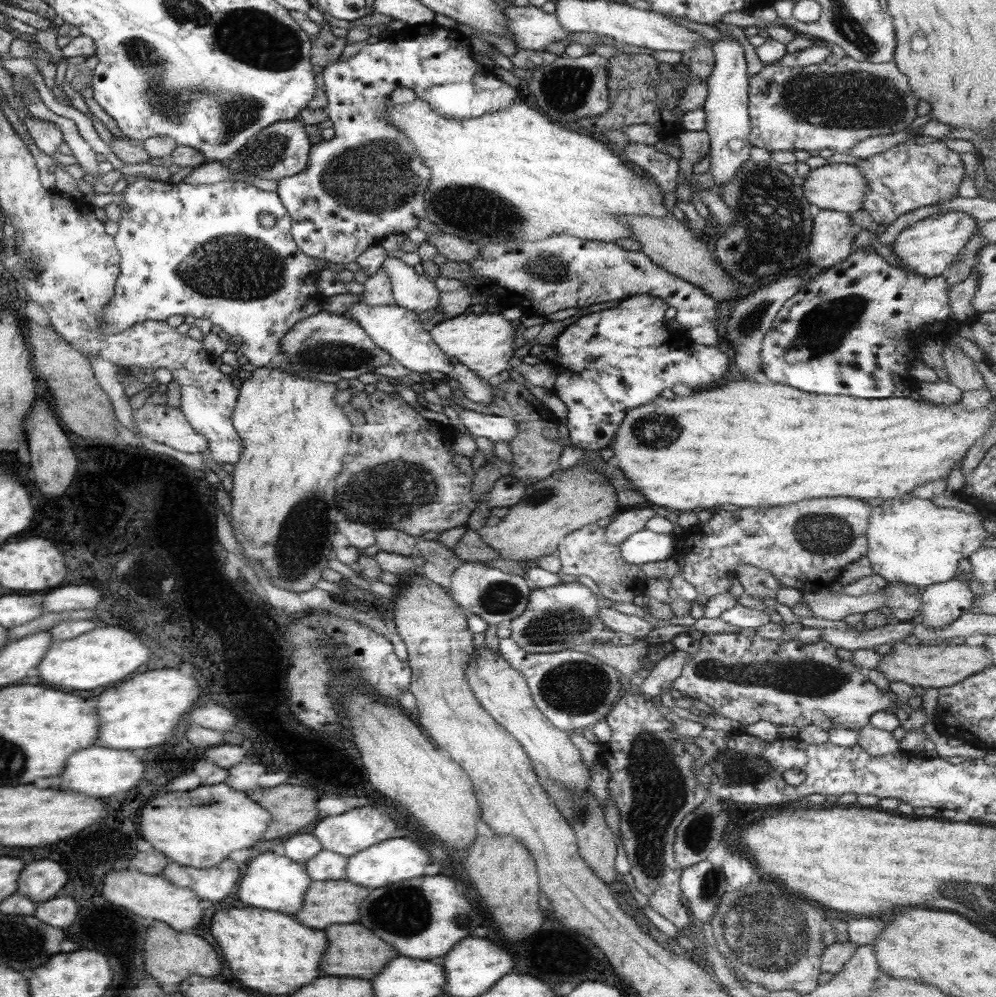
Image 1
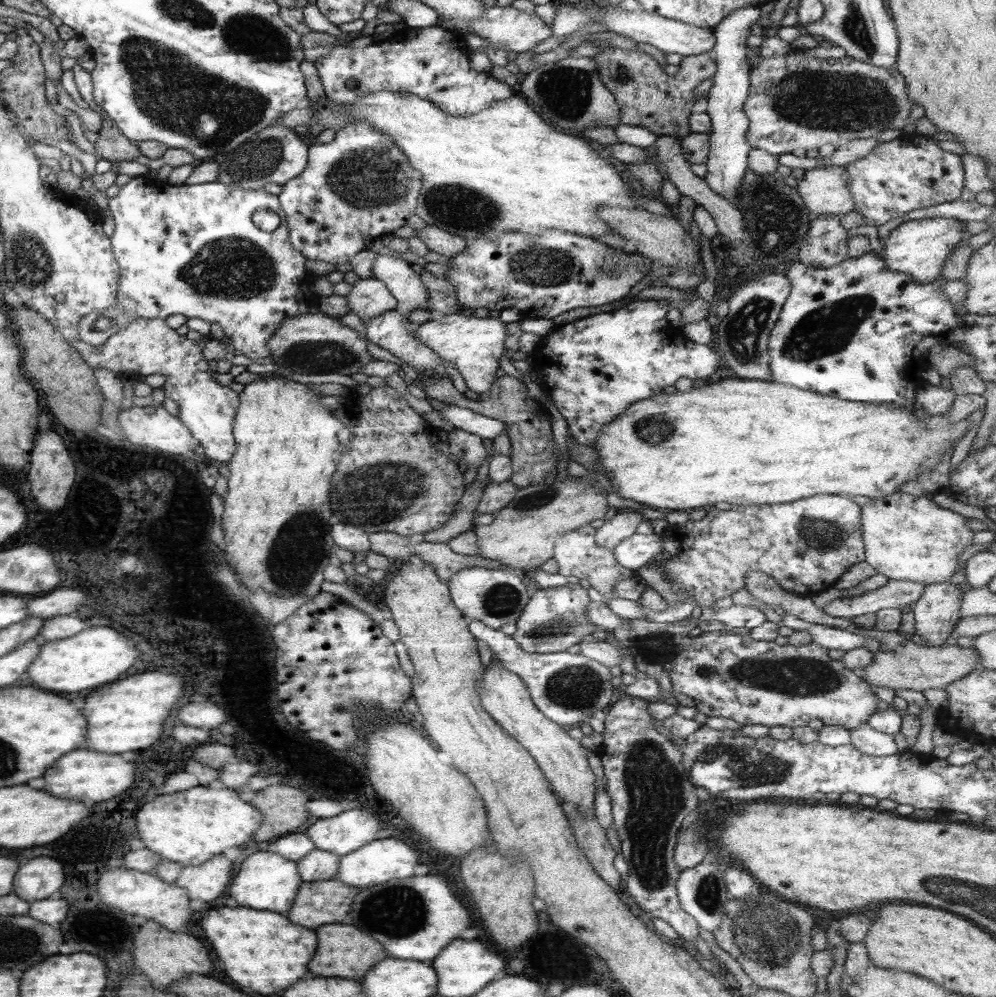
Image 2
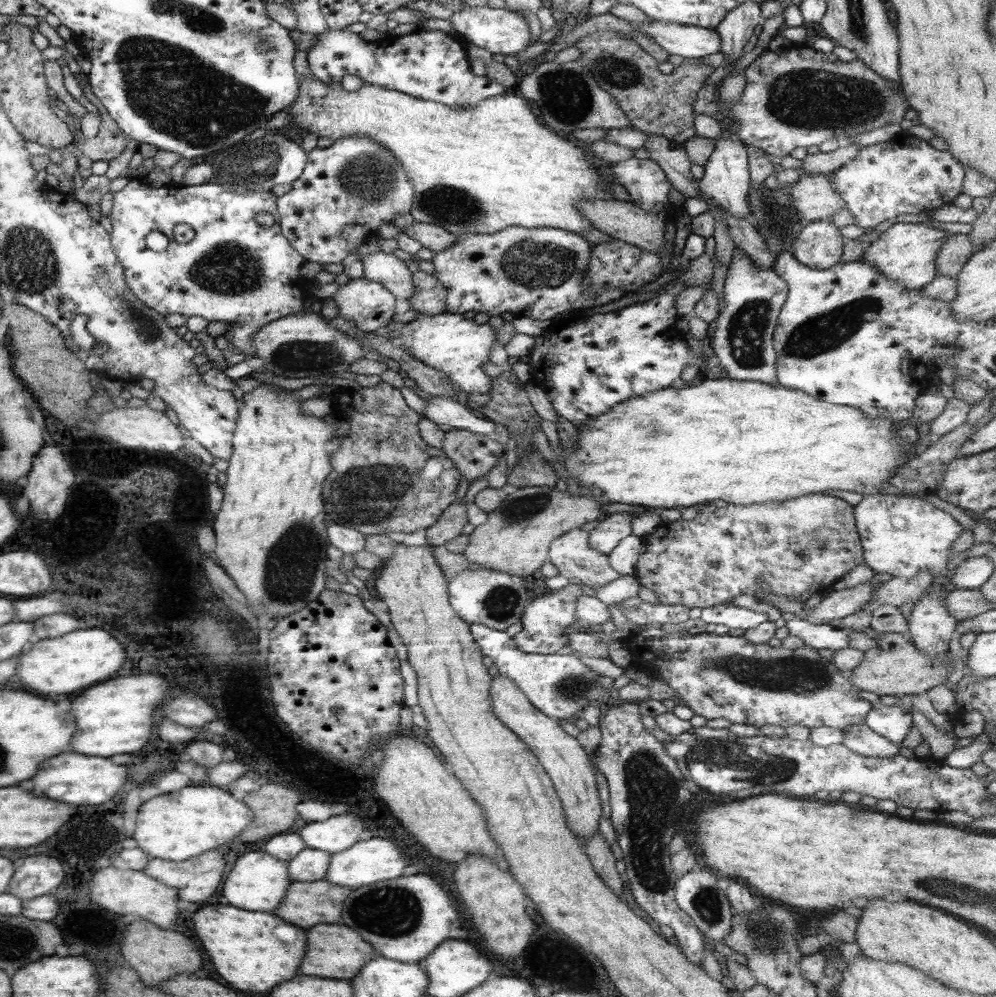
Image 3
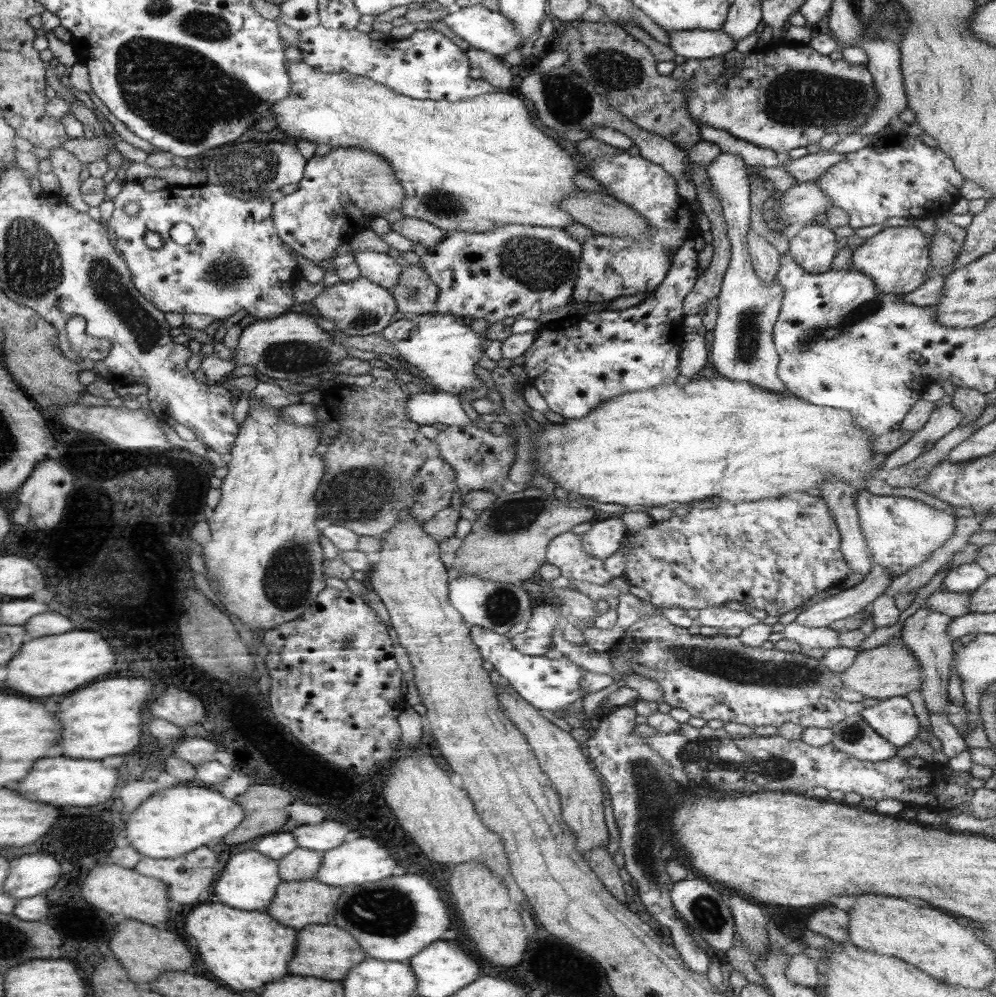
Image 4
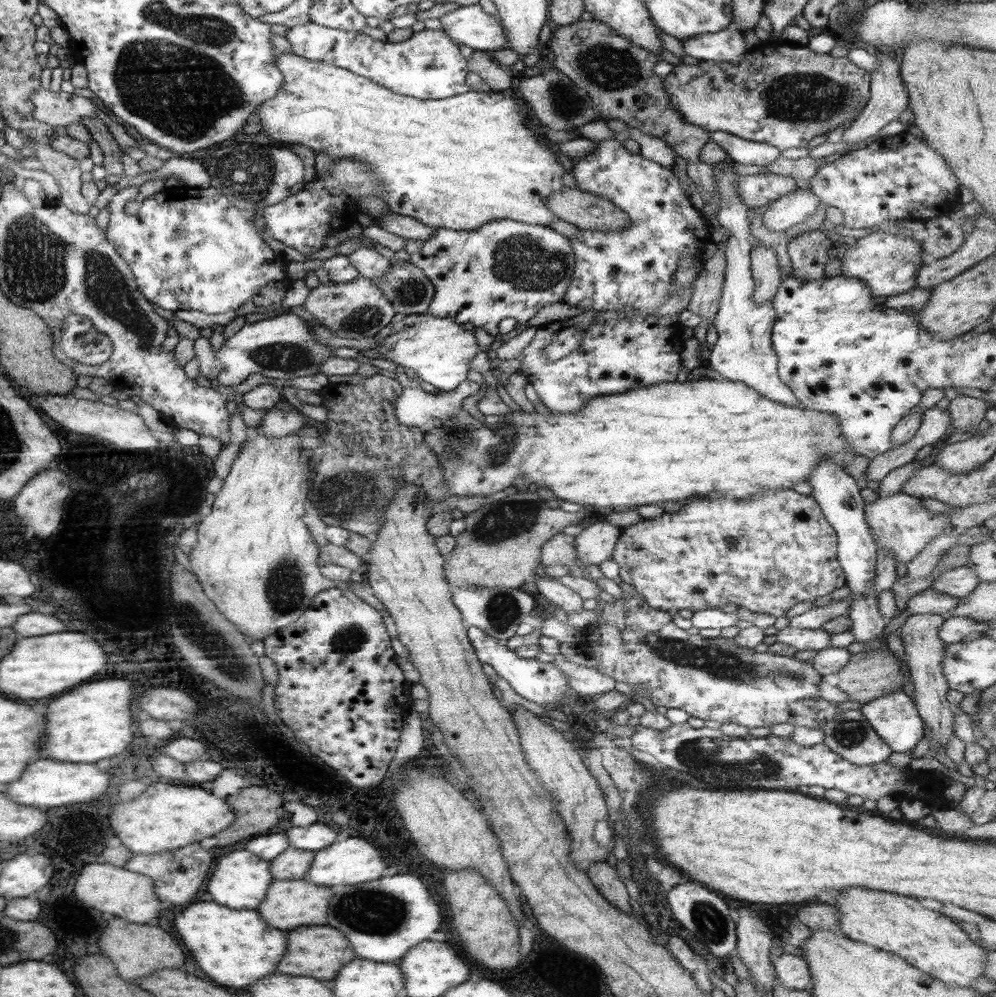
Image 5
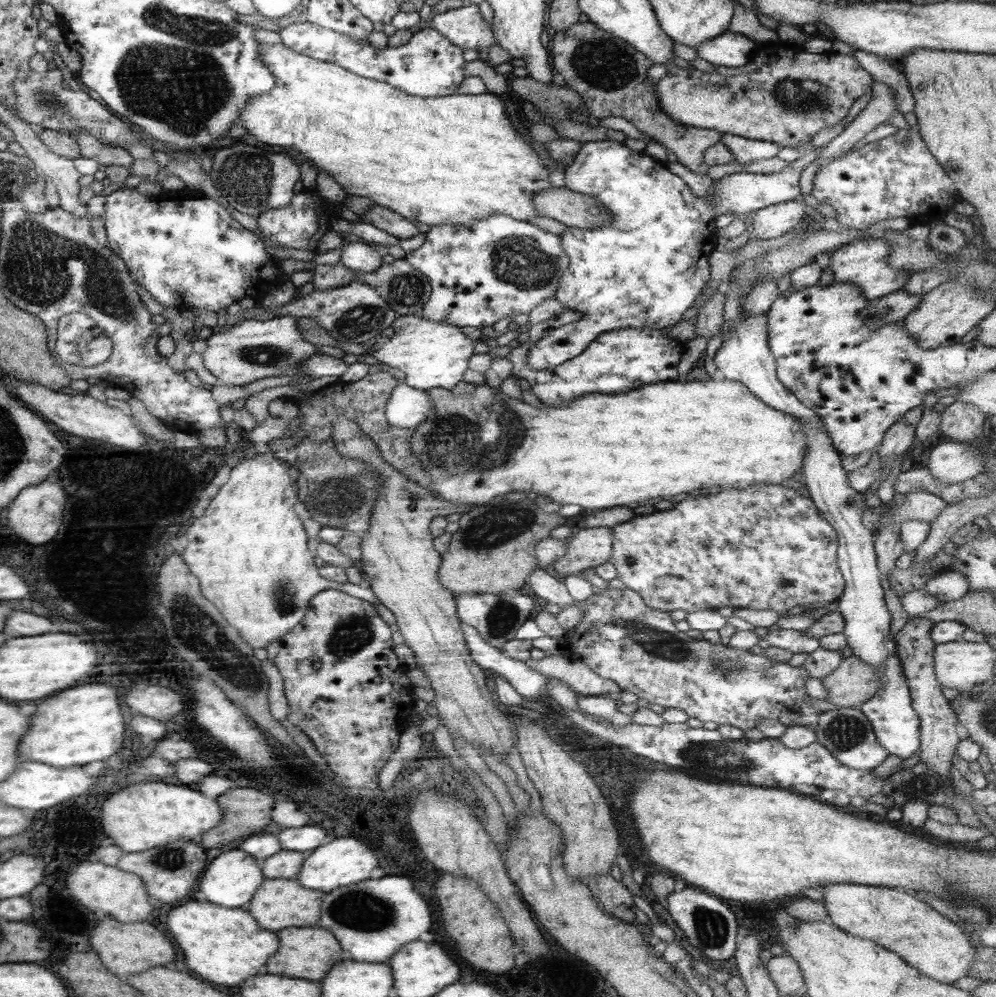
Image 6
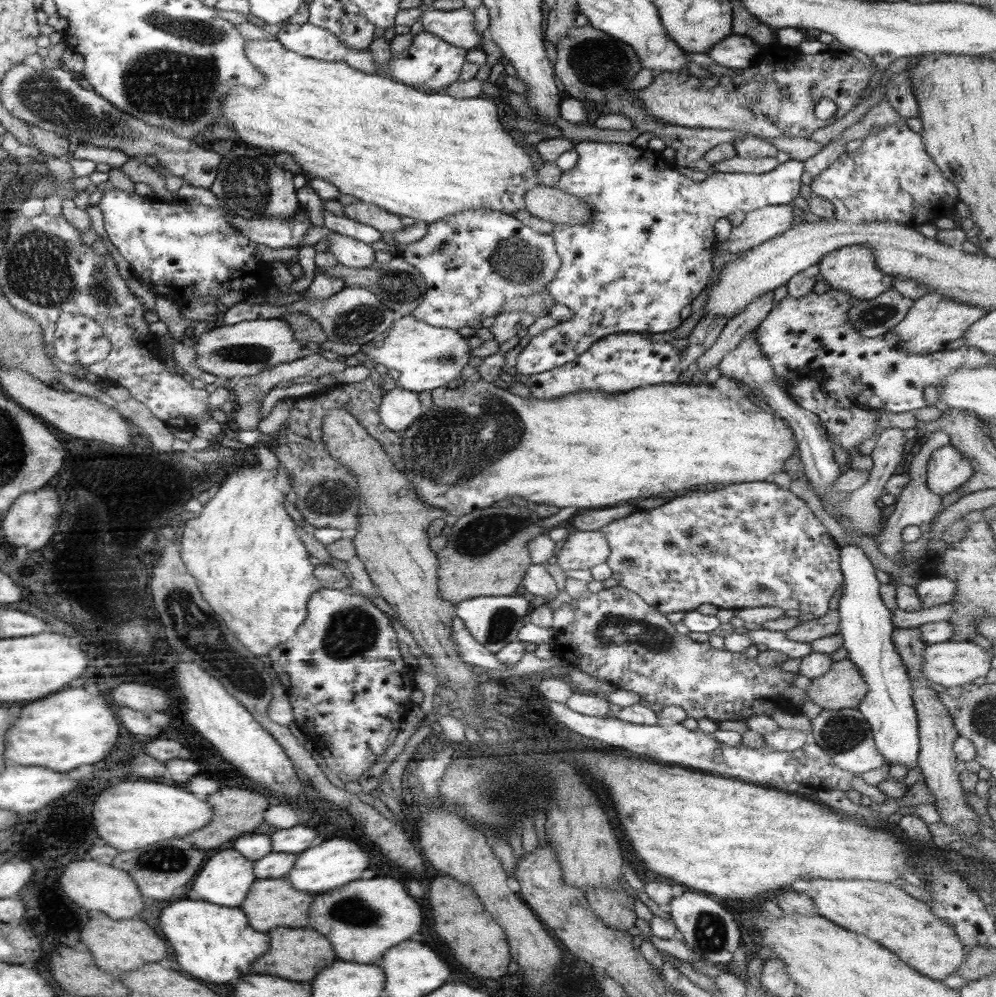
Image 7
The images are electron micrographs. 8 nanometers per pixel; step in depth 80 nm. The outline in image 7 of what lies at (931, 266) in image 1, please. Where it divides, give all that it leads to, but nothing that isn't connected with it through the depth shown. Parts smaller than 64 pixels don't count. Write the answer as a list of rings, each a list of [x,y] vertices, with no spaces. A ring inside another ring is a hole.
[[[852,245],[833,250],[825,254],[820,262],[818,276],[830,284],[832,290],[840,290],[844,294],[850,294],[857,301],[872,301],[874,298],[893,290],[896,278],[890,274],[882,274],[878,268],[873,250],[869,246]]]

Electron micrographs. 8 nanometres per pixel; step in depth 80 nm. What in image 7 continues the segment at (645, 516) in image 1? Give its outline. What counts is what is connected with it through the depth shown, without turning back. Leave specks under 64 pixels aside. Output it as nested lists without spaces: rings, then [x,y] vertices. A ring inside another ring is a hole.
[[[576,531],[570,533],[567,538],[562,541],[555,552],[554,562],[566,570],[591,570],[593,566],[608,561],[611,548],[608,539],[603,535],[603,532],[598,531]]]

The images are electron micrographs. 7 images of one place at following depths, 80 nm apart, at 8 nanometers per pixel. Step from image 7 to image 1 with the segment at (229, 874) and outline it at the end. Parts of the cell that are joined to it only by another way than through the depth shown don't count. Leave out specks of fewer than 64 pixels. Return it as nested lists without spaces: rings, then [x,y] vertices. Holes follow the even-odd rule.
[[[269,850],[266,854],[259,854],[244,865],[246,874],[239,881],[238,898],[254,908],[278,910],[282,914],[296,914],[296,910],[303,908],[307,890],[313,884],[313,879],[307,873],[305,863],[294,862],[286,855],[277,855]]]

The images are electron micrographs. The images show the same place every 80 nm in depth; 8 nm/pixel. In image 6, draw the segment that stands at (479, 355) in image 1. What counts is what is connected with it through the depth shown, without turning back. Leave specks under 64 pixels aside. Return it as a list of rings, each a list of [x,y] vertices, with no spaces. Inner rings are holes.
[[[420,314],[400,315],[387,329],[362,345],[366,354],[374,356],[386,368],[392,366],[403,370],[408,386],[423,391],[430,388],[453,389],[464,380],[468,360],[475,354],[475,341],[468,338],[459,326],[446,322],[428,322]]]

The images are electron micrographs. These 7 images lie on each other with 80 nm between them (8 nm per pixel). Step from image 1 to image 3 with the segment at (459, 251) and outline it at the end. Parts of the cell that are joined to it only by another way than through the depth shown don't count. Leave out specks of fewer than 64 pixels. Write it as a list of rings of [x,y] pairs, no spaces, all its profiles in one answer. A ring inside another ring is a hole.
[[[415,221],[412,225],[403,227],[403,233],[418,241],[424,248],[434,252],[442,252],[450,248],[456,241],[457,235],[444,230],[441,226]]]

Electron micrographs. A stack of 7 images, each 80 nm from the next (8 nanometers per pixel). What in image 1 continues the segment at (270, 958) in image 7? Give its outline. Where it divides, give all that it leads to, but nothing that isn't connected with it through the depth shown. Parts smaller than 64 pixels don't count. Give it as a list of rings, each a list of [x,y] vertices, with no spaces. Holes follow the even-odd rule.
[[[362,924],[329,926],[326,936],[330,938],[330,946],[322,956],[322,976],[354,976],[354,978],[372,980],[392,958],[399,956],[391,944],[383,941]]]

